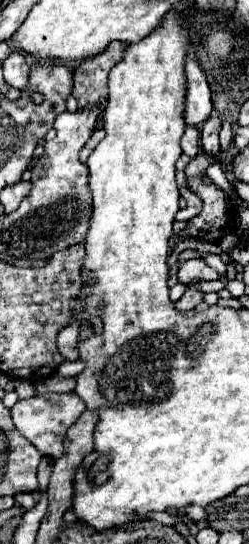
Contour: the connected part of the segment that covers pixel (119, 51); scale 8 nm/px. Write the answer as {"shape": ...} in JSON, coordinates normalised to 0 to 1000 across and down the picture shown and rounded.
{"shape":[[[454,77],[422,99],[341,110],[309,121],[293,132],[293,176],[317,188],[317,199],[341,199],[349,191],[414,195],[430,191],[430,140],[438,129],[494,107],[494,96],[510,92],[502,77]]]}

